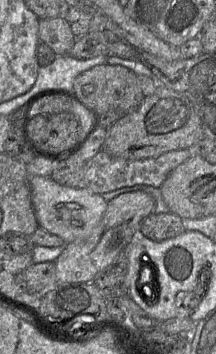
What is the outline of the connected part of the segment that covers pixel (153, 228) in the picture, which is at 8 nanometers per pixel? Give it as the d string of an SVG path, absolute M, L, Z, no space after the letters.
M171 212L151 213L140 223L139 232L152 241L163 241L185 231L182 219Z

